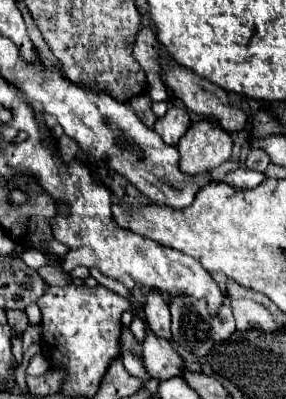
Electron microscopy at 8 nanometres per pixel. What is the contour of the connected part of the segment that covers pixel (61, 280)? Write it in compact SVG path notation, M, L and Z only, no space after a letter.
M45 265L37 271L49 286L63 287L72 283L71 275L58 267L55 268L54 266Z

